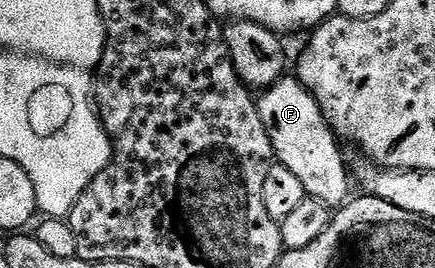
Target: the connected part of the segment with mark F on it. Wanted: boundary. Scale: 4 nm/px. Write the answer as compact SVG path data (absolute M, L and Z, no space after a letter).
M281 79L259 94L258 104L275 160L294 171L307 196L322 199L322 203L333 207L345 204L353 192L354 181L340 154L341 142L328 126L311 91L295 79Z

